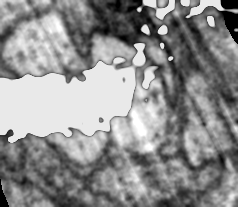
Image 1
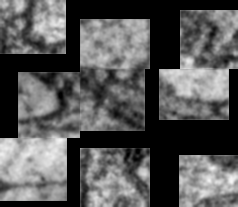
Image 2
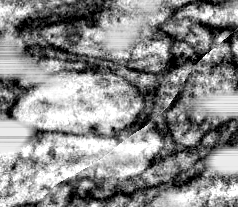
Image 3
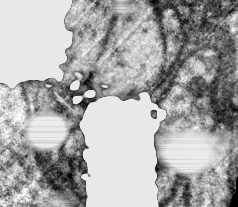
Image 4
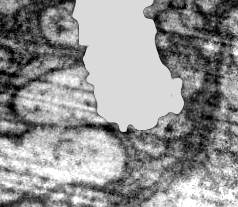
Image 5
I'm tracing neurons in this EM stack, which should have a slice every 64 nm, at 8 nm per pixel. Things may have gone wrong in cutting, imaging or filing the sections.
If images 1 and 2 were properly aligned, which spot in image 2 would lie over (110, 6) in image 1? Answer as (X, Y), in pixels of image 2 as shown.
(72, 83)

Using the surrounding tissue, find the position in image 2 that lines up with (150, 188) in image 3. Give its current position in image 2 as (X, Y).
(173, 112)

